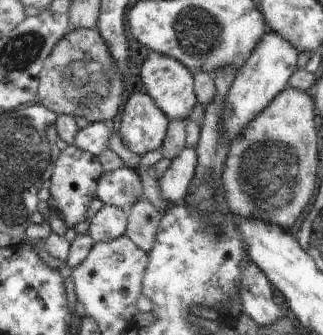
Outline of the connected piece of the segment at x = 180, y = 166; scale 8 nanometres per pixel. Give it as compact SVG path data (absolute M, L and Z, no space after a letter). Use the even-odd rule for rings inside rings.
M190 148L180 150L168 169L157 178L159 196L170 205L177 205L187 196L197 164L196 154Z

